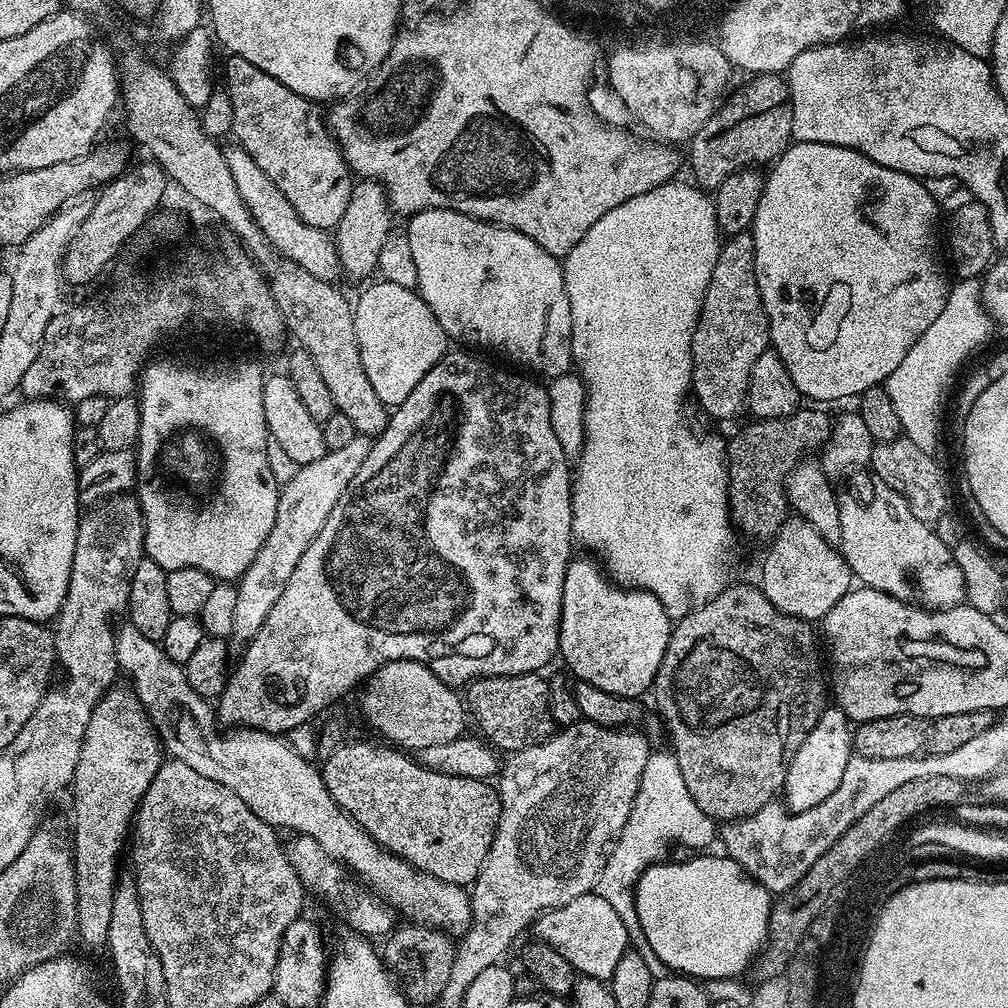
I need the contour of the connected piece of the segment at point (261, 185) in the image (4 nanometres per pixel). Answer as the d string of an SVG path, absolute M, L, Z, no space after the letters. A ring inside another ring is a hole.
M231 147L224 148L226 166L230 168L238 195L246 204L246 210L250 210L250 214L254 216L258 230L262 230L264 237L281 256L290 258L290 262L302 266L302 270L310 270L314 278L335 281L341 275L335 239L325 229L302 222L302 218L298 218L298 210L294 210L290 202L286 202L286 194L282 194L282 190L278 190L278 186L270 182L270 177L263 172L262 166L258 166L258 162L254 162L254 158L250 158L244 148Z

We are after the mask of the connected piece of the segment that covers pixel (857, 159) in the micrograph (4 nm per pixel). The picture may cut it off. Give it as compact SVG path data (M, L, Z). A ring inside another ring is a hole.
M793 142L789 144L783 154L767 169L766 179L764 181L764 189L758 198L758 210L754 214L754 222L751 226L752 241L754 242L754 266L756 267L756 277L758 278L758 290L762 298L762 306L764 313L768 319L768 338L771 347L775 349L778 358L785 363L786 370L790 372L790 378L793 379L794 386L800 391L801 397L810 399L812 402L820 402L816 400L848 400L859 398L864 391L870 390L876 385L883 385L890 374L894 374L894 370L898 370L898 366L902 362L902 358L906 358L906 350L910 350L910 346L914 346L914 342L918 342L918 338L922 338L922 334L926 334L926 330L934 323L934 318L938 318L938 314L942 314L942 306L946 306L946 298L950 294L950 282L944 277L944 272L940 269L940 256L936 253L936 219L939 218L941 209L938 207L938 200L932 197L932 192L927 188L923 179L911 176L905 172L898 170L890 170L886 166L882 166L878 162L874 162L870 158L866 158L861 152L855 152L849 148L842 146L830 146L829 144L819 144L818 142L806 142L801 144Z

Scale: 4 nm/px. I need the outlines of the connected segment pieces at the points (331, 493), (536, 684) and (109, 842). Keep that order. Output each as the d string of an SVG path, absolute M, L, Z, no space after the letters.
M358 434L354 442L349 442L345 448L327 450L322 458L318 458L318 462L299 465L294 478L282 485L278 498L278 514L274 514L274 526L270 528L262 550L258 550L254 562L250 562L236 584L238 606L234 608L232 631L235 639L247 642L254 638L254 634L258 634L258 630L266 622L266 614L270 614L278 598L282 598L282 590L286 582L290 582L290 574L294 574L298 558L306 554L306 546L310 546L318 530L326 526L330 510L338 506L338 498L346 494L346 486L350 486L354 474L362 470L362 462L366 462L371 449L372 440Z
M534 672L521 676L487 676L472 681L466 688L466 704L471 719L473 716L477 726L484 731L483 739L493 749L501 753L504 751L504 754L520 752L523 748L541 744L553 735L554 723L548 702L549 681Z
M113 686L94 706L90 723L86 726L86 738L82 738L82 750L78 754L78 766L74 766L72 792L72 828L70 847L74 862L76 883L76 930L79 943L88 948L103 949L108 942L110 909L114 906L114 890L121 879L120 855L125 855L130 840L130 829L134 824L136 806L146 794L154 774L158 774L162 763L162 745L152 719L131 687Z

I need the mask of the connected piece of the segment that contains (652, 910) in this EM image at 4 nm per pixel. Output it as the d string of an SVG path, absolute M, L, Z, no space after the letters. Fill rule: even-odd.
M692 854L674 864L657 862L640 875L634 901L640 929L650 950L658 954L669 973L697 982L740 978L751 969L770 939L774 896L726 854L721 857L704 855L708 854Z

